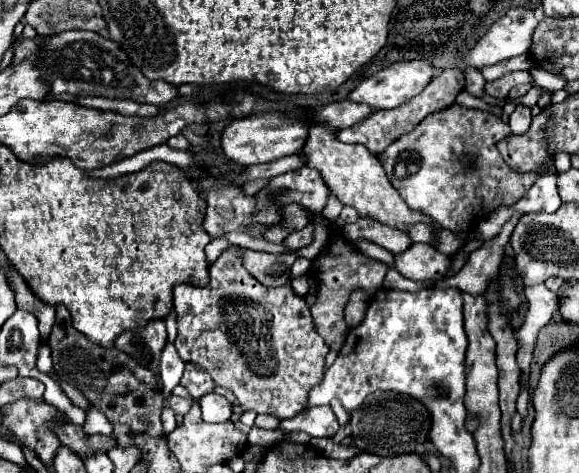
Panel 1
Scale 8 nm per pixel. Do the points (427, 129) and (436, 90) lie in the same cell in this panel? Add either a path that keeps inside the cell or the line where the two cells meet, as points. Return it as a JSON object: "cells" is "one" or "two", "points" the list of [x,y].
{"cells":"two","points":[[377,155],[380,155],[392,142],[414,130],[430,114],[438,110],[445,110],[455,103]]}

